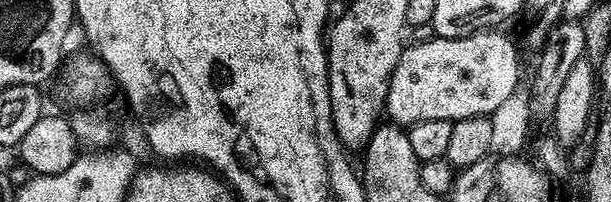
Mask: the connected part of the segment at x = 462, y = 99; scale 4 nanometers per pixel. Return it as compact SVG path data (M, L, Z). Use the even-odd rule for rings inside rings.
M499 28L479 30L460 38L428 37L428 42L408 45L391 77L387 93L386 113L390 121L406 128L421 120L449 120L459 122L463 118L490 116L509 96L520 89L519 54L515 46Z

